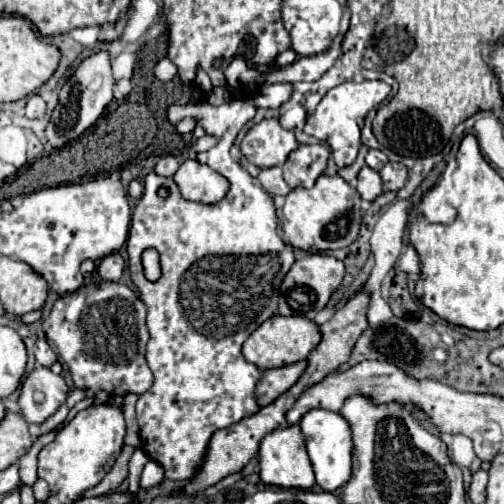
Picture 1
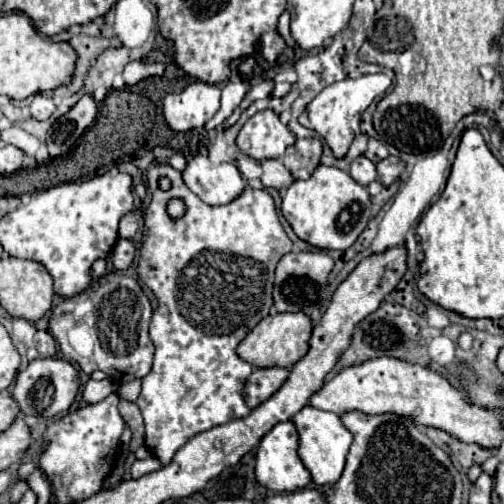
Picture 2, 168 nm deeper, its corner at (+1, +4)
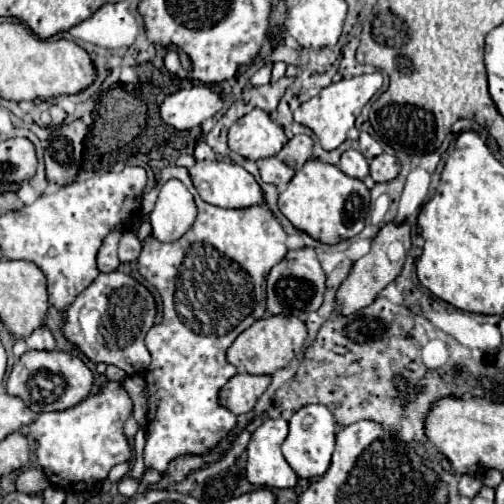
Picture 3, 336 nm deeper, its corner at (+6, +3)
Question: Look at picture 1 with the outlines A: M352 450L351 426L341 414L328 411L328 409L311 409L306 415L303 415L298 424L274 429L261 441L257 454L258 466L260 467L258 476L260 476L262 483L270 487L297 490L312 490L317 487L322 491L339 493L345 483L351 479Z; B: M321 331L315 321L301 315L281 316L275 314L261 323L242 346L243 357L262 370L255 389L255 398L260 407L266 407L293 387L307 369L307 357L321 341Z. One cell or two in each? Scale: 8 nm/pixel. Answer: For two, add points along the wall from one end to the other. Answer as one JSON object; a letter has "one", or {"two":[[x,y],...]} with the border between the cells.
{"A":{"two":[[298,423],[303,435],[306,453],[311,463],[316,486]]},"B":{"two":[[306,360],[301,359],[283,366],[262,370]]}}

